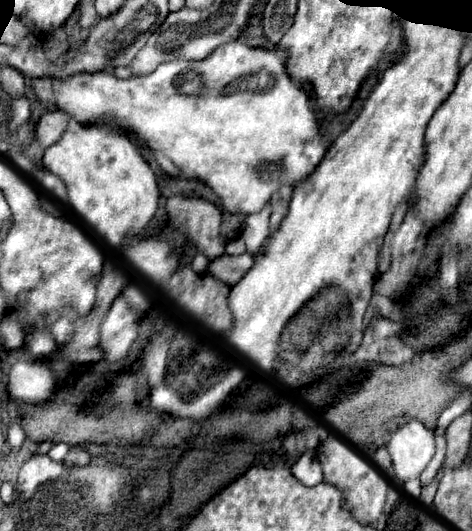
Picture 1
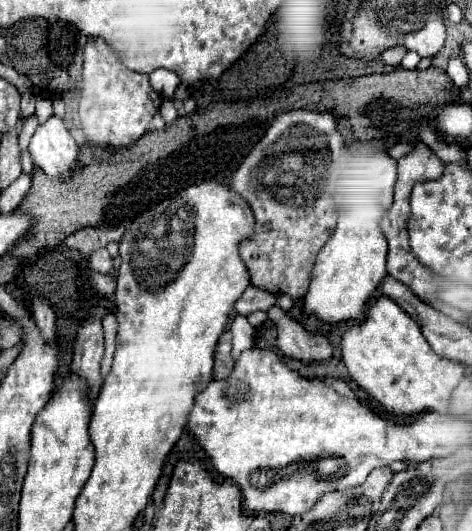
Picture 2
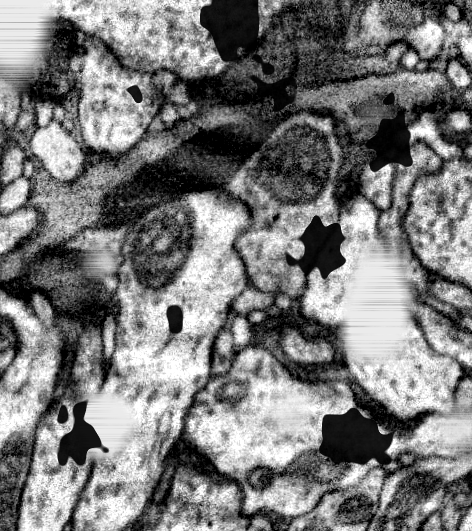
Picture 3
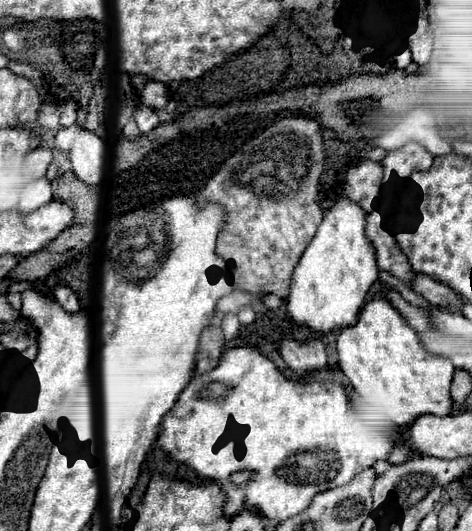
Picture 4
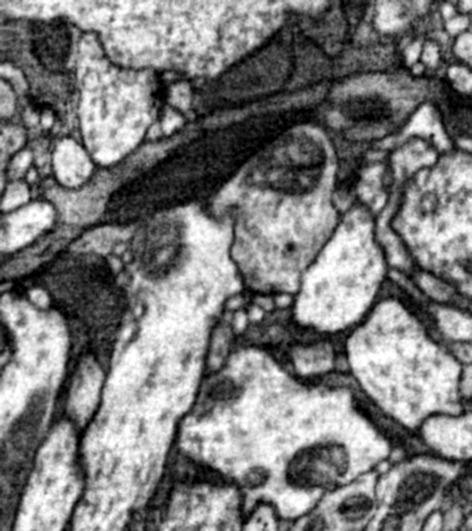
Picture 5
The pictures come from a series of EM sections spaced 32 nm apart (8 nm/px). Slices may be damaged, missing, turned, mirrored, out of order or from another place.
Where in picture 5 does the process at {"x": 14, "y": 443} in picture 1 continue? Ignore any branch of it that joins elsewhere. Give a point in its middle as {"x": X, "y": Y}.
{"x": 464, "y": 80}

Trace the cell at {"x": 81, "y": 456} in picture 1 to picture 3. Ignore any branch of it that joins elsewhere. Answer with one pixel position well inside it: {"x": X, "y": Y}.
{"x": 393, "y": 54}

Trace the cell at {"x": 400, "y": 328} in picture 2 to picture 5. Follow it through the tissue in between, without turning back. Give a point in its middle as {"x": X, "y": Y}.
{"x": 409, "y": 377}

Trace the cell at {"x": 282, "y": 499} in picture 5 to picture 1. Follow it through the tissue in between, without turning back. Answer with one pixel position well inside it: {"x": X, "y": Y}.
{"x": 247, "y": 130}

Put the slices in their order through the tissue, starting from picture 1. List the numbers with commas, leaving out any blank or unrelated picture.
1, 2, 3, 4, 5

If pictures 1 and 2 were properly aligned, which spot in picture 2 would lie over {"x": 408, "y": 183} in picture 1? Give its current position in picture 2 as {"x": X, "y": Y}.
{"x": 102, "y": 402}

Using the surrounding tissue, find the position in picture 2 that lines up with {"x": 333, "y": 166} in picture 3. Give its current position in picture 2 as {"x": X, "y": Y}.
{"x": 333, "y": 166}

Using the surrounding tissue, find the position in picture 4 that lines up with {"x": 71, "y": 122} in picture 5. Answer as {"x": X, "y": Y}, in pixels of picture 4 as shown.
{"x": 96, "y": 121}

